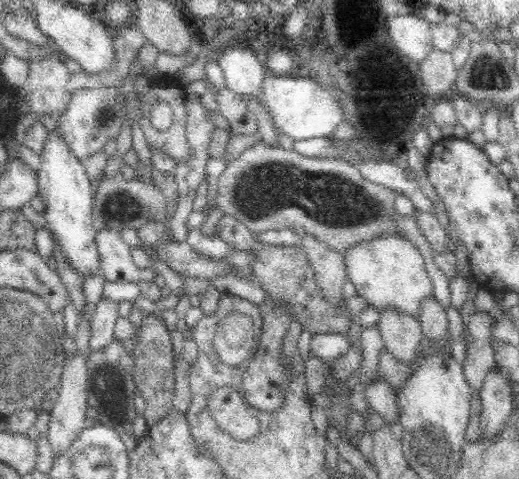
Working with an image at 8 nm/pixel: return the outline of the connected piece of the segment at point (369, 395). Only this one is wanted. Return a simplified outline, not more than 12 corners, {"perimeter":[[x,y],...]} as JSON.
{"perimeter":[[384,380],[363,393],[388,425],[399,421],[397,396]]}

